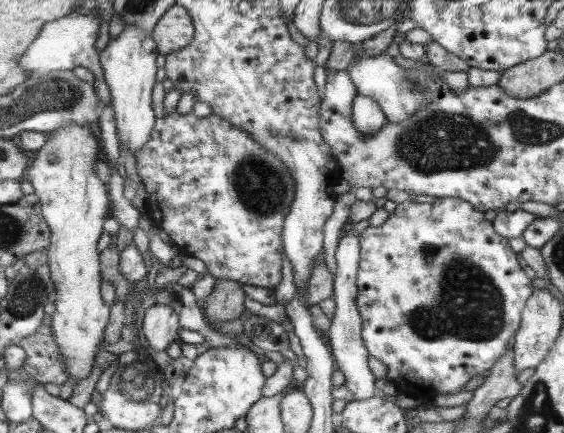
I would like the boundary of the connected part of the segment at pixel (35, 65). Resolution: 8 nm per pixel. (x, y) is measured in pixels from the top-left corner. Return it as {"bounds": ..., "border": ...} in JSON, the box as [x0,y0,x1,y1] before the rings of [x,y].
{"bounds":[23,16,111,107],"border":[[[69,16],[63,19],[57,19],[51,23],[47,23],[45,28],[40,30],[38,38],[34,40],[35,44],[27,47],[26,54],[23,58],[23,68],[27,68],[31,75],[47,74],[48,72],[71,71],[75,66],[83,66],[87,68],[93,75],[94,94],[99,100],[99,107],[105,107],[111,102],[110,92],[105,85],[101,57],[99,52],[95,50],[94,42],[98,34],[98,28],[101,26],[101,17],[94,16]]]}

